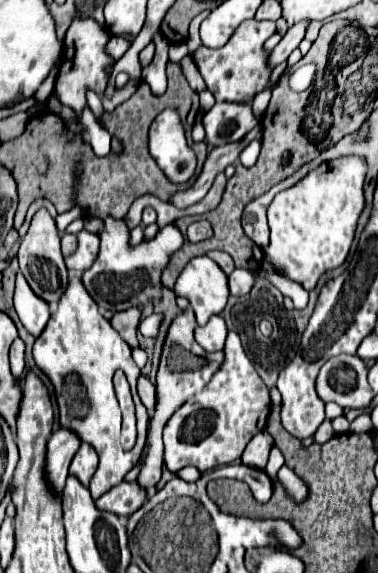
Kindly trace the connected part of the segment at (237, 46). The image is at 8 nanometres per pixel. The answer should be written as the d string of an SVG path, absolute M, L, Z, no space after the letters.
M246 20L238 26L238 30L232 34L232 38L222 46L222 48L206 48L206 46L200 46L192 58L208 86L208 90L214 94L216 102L252 102L252 100L236 100L236 64L238 64L238 74L242 72L242 80L244 80L244 74L248 76L248 70L250 74L254 72L254 78L256 76L272 76L272 66L270 66L270 52L264 50L264 42L276 32L276 22L272 20Z

